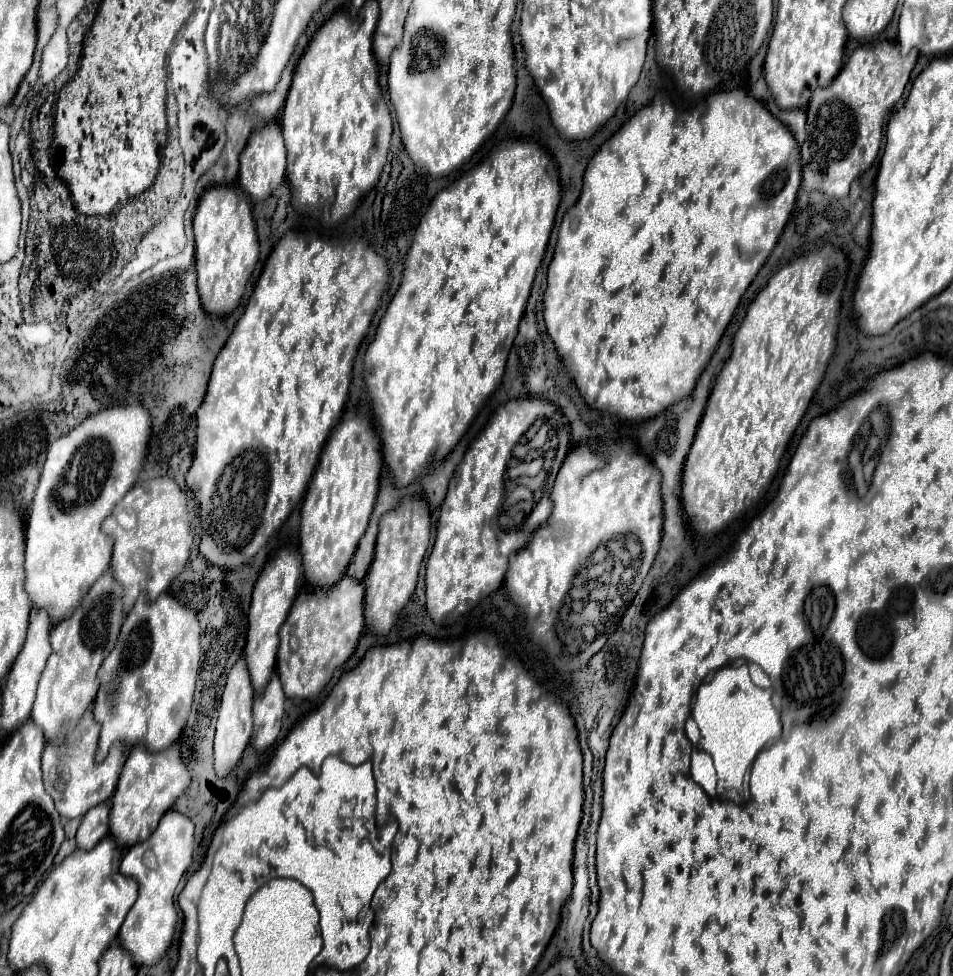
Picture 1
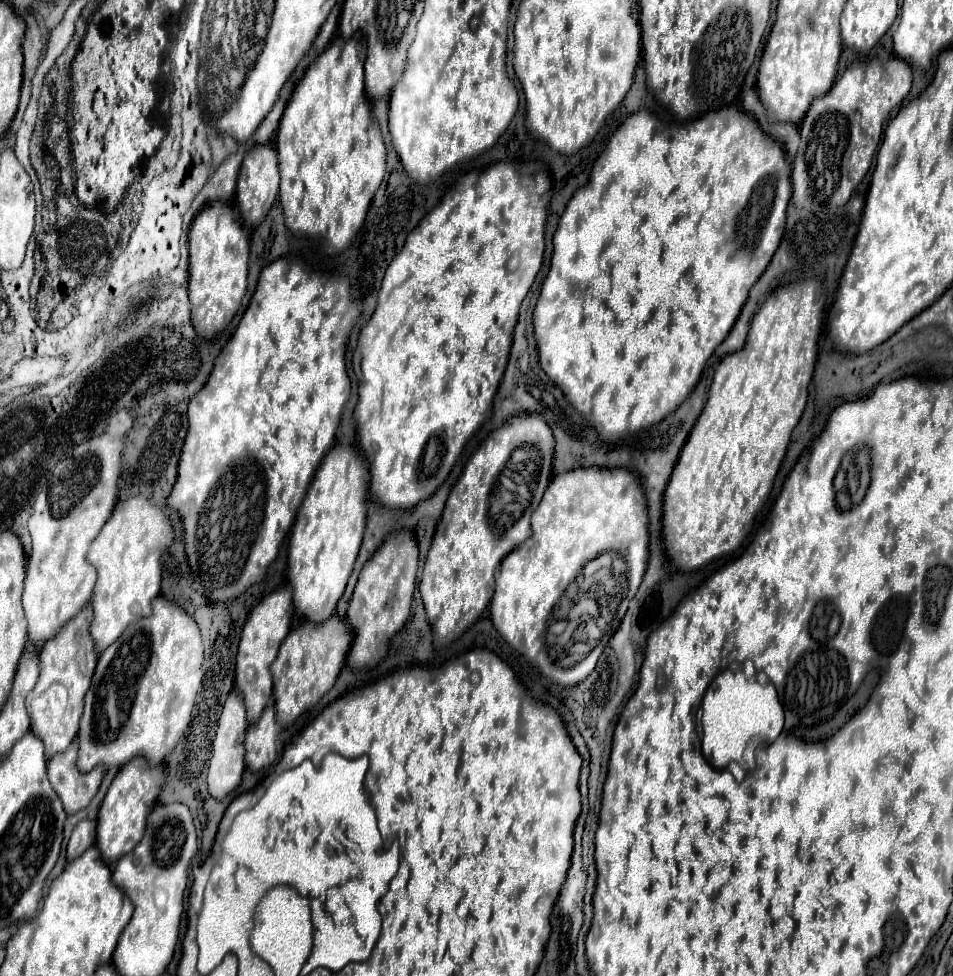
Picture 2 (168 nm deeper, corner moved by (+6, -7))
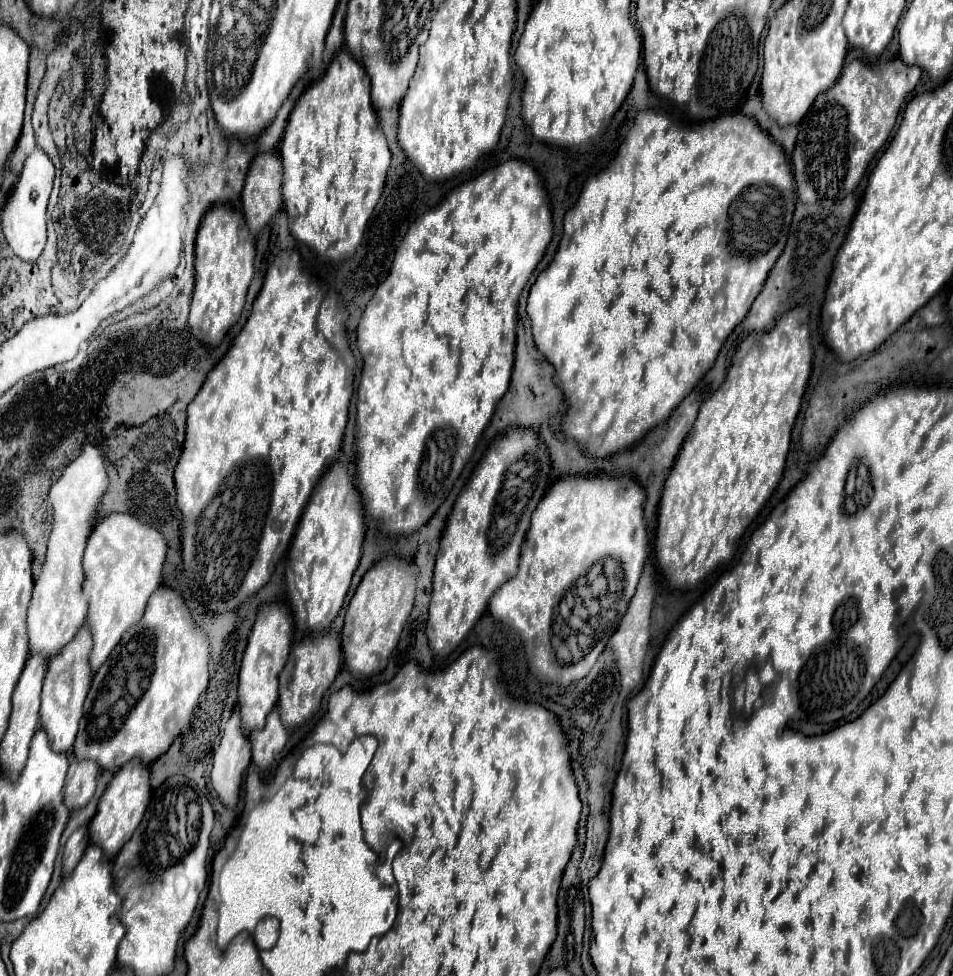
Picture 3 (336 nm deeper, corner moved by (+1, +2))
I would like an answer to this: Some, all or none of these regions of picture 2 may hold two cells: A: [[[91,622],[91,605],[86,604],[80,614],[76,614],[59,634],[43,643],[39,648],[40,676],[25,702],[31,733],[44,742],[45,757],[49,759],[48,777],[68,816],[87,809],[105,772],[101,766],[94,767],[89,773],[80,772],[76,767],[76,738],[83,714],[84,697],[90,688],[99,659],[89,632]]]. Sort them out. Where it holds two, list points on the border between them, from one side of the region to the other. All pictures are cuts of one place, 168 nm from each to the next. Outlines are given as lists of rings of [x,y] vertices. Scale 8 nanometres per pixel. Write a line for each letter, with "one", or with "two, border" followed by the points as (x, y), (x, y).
A: two, border (75, 738), (65, 750), (49, 759)

